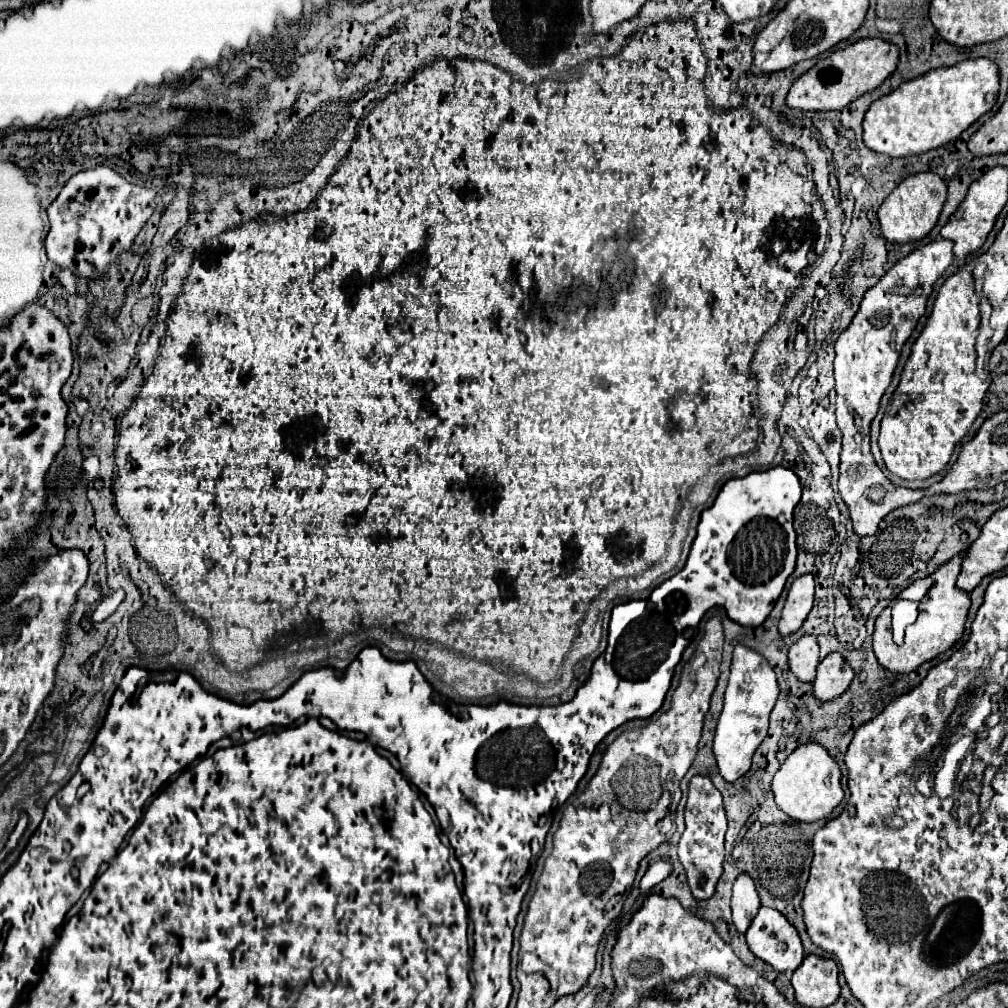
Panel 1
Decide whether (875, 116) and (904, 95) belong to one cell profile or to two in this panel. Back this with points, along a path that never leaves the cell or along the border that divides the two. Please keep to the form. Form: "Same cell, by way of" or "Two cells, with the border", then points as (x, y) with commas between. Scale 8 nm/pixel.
Same cell, by way of (881, 110)

